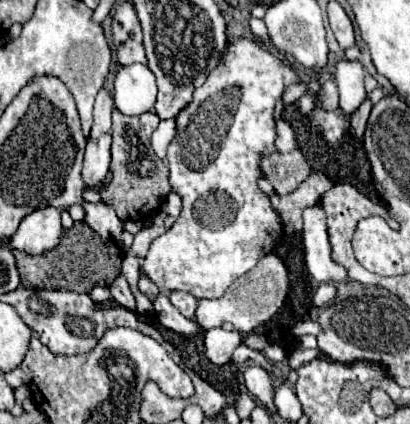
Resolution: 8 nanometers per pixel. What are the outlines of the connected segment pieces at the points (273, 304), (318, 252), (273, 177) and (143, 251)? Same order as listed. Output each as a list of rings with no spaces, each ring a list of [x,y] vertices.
[[[267,254],[251,272],[247,272],[235,284],[231,284],[231,288],[225,292],[225,296],[221,296],[219,300],[199,300],[195,318],[197,318],[199,326],[203,326],[205,330],[217,328],[223,322],[231,322],[235,326],[235,330],[239,330],[241,334],[247,334],[277,314],[277,310],[285,302],[287,290],[289,290],[289,272],[287,272],[285,264],[281,262],[279,256]]]
[[[311,206],[303,212],[303,246],[305,262],[309,274],[321,284],[339,284],[347,280],[345,268],[333,260],[329,232],[327,232],[327,214],[321,206]]]
[[[293,150],[289,154],[265,156],[263,172],[265,178],[273,182],[277,194],[289,194],[311,174],[311,166],[301,150]]]
[[[161,212],[151,228],[143,228],[141,232],[137,232],[135,238],[133,238],[133,246],[126,251],[126,254],[133,254],[133,256],[137,256],[137,258],[145,258],[145,256],[147,256],[147,250],[149,250],[149,246],[151,246],[151,242],[165,232],[163,220],[165,220],[165,214]]]

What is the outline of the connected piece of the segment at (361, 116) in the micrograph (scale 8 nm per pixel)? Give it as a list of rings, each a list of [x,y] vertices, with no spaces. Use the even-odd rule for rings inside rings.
[[[367,98],[367,100],[351,114],[351,132],[353,132],[353,136],[357,136],[357,138],[363,136],[365,124],[367,124],[367,118],[369,118],[369,112],[371,112],[371,100]]]

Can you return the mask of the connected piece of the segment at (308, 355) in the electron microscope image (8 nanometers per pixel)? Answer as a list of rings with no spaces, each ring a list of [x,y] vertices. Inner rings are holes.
[[[295,350],[295,352],[289,356],[289,366],[291,366],[293,370],[297,370],[299,366],[311,362],[317,354],[319,354],[319,350]]]

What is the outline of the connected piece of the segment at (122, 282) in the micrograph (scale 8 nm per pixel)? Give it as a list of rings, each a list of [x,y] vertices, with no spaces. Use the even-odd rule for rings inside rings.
[[[117,276],[117,278],[113,280],[113,284],[111,284],[111,296],[113,296],[113,300],[115,300],[119,306],[135,312],[135,298],[133,298],[133,294],[131,294],[131,290],[129,290],[129,284],[127,284],[125,276]]]

